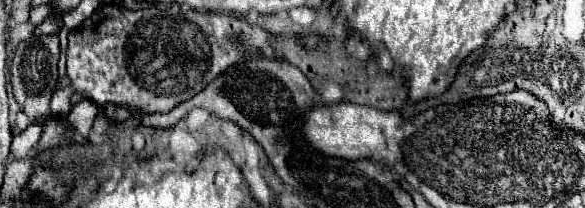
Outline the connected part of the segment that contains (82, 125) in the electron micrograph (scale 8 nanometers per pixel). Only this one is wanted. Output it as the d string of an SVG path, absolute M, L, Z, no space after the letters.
M78 102L70 114L68 114L68 122L84 136L88 138L92 122L96 118L96 104L94 102Z

